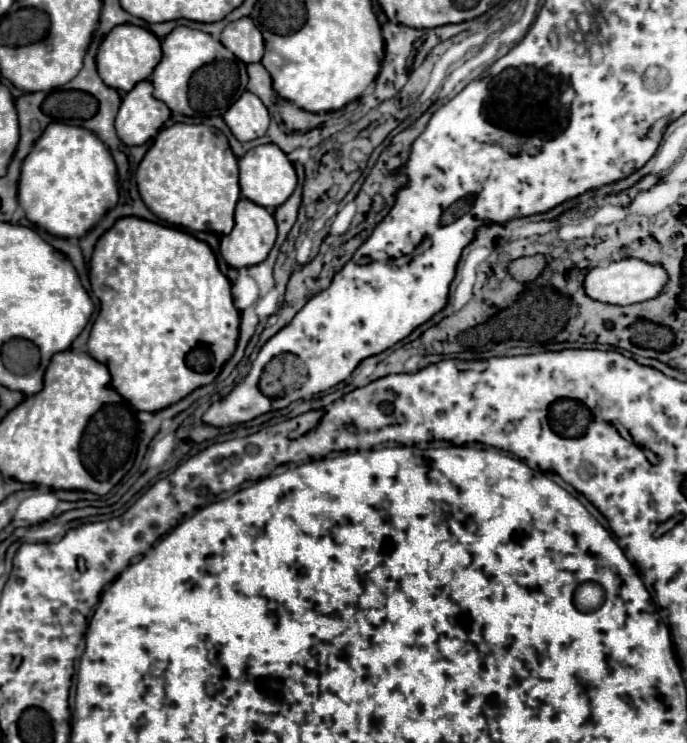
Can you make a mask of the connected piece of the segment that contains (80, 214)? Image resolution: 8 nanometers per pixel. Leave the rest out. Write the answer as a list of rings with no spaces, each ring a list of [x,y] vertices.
[[[50,124],[22,164],[20,206],[36,226],[60,238],[82,238],[118,202],[116,164],[98,136],[70,124]]]

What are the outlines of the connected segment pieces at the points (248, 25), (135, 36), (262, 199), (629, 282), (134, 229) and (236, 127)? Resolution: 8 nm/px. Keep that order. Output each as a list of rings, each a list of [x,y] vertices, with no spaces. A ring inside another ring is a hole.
[[[240,18],[236,22],[230,22],[220,36],[220,42],[234,52],[244,64],[260,62],[264,54],[264,40],[252,18]]]
[[[120,24],[108,32],[108,36],[102,40],[98,54],[96,54],[96,64],[98,64],[98,74],[102,76],[102,82],[110,88],[116,88],[120,92],[130,92],[138,82],[148,80],[152,70],[162,58],[160,50],[160,40],[134,24]]]
[[[262,144],[246,152],[246,156],[238,158],[239,185],[242,196],[264,206],[264,208],[278,208],[284,204],[296,188],[296,172],[292,162],[276,144]]]
[[[620,260],[620,262],[610,262],[604,266],[596,266],[586,274],[584,280],[584,292],[598,302],[604,304],[614,304],[614,306],[628,306],[636,302],[650,300],[662,292],[662,286],[666,284],[668,276],[658,264],[648,264],[640,260]]]
[[[134,216],[120,218],[96,242],[90,260],[90,284],[100,300],[100,314],[88,338],[88,354],[108,366],[114,390],[136,410],[158,412],[186,398],[196,388],[210,384],[236,350],[240,312],[234,306],[230,282],[220,272],[210,246],[178,228]],[[198,344],[206,344],[214,358],[204,364],[204,372],[196,372],[186,360],[188,352]]]
[[[244,92],[226,110],[224,120],[226,120],[228,128],[232,130],[232,134],[240,142],[248,142],[248,140],[264,136],[268,130],[268,124],[270,124],[270,116],[268,116],[266,106],[252,92]]]

